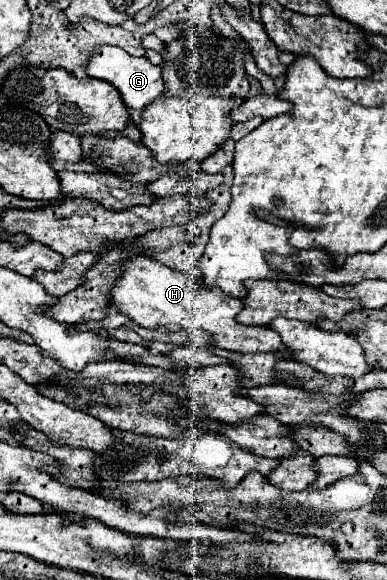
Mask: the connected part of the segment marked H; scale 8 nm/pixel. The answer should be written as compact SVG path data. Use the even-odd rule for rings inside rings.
M132 257L124 263L122 277L116 281L112 293L112 303L124 315L128 315L136 325L144 329L164 327L174 333L180 329L202 329L212 335L212 345L238 351L238 353L260 353L260 351L284 351L278 333L268 327L240 325L234 317L242 311L242 301L222 293L220 289L196 283L190 273L174 271L160 261L150 257Z

